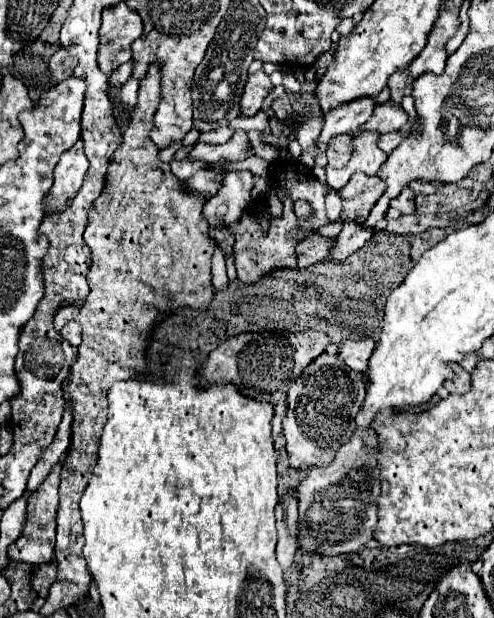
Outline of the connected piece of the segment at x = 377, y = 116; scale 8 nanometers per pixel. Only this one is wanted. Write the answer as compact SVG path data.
M389 101L375 107L373 117L363 125L363 129L379 129L379 133L389 133L401 129L407 123L407 119L409 115L403 111L403 107Z

